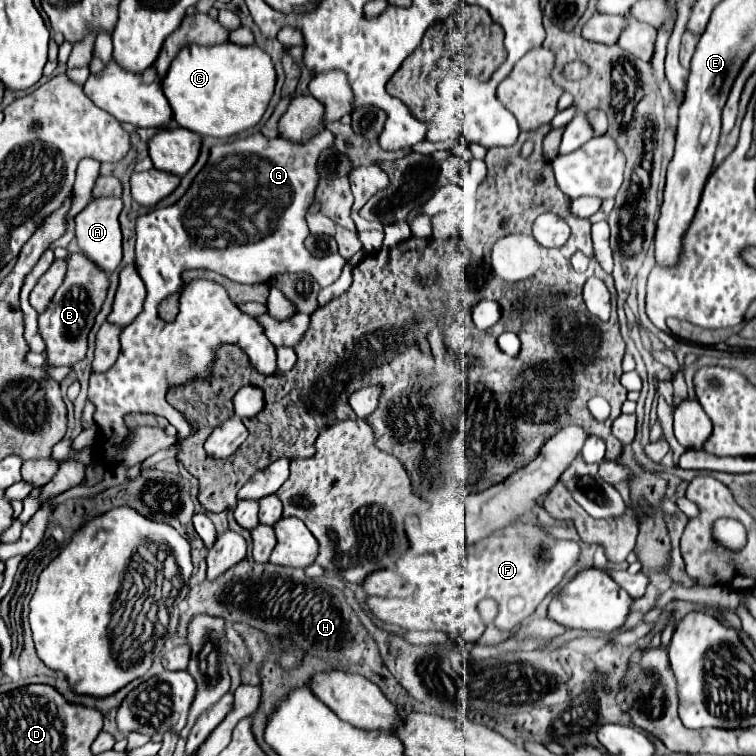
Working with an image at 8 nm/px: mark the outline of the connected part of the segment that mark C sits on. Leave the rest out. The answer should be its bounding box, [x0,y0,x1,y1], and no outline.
[163,42,275,138]

